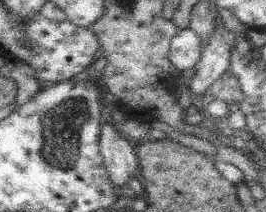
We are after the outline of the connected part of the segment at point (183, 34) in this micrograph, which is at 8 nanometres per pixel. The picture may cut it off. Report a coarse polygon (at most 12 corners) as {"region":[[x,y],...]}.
{"region":[[191,28],[172,37],[169,59],[185,71],[199,61],[203,39]]}

